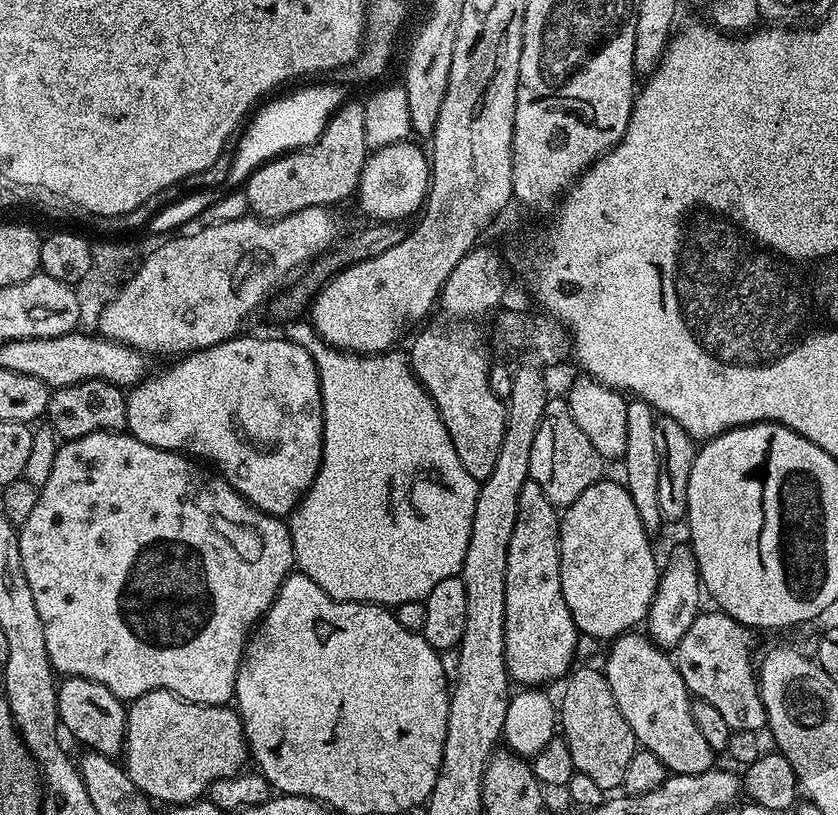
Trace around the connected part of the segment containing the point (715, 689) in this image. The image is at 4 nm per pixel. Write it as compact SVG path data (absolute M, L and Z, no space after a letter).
M701 611L700 615L694 618L694 622L690 622L690 630L682 634L682 642L674 649L676 668L682 674L684 686L689 693L697 700L705 700L710 702L710 706L715 706L722 714L722 718L726 718L726 726L737 732L759 733L765 727L766 721L758 687L758 676L754 671L754 656L752 660L751 654L748 653L748 640L744 637L746 629L743 624L738 623L734 617L726 615L725 612L711 611Z

